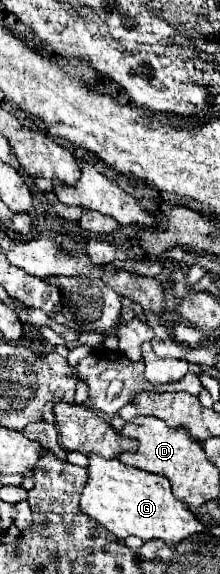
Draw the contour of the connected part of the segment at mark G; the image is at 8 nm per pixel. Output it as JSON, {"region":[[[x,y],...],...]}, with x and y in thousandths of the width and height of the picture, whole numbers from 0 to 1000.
{"region":[[[409,794],[400,801],[409,833],[364,864],[364,882],[418,906],[455,909],[536,941],[627,934],[673,944],[718,937],[764,951],[800,951],[836,937],[927,923],[927,913],[891,902],[891,895],[809,868],[791,868],[764,833],[564,812],[536,798],[482,801],[455,794]]]}

